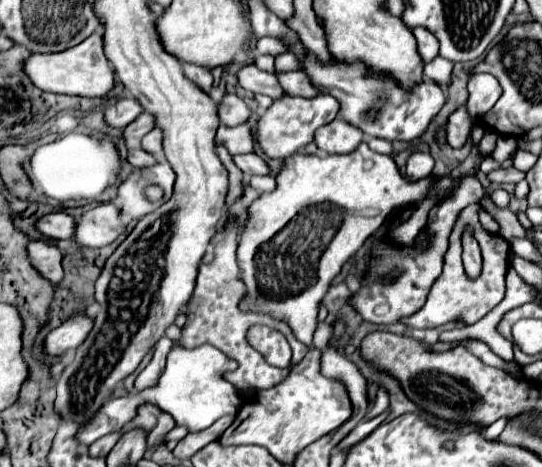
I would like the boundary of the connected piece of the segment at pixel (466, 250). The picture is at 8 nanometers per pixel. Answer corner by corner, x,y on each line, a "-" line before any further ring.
467,229
462,236
462,261
469,277
477,277
481,273
481,247
473,236
473,232

